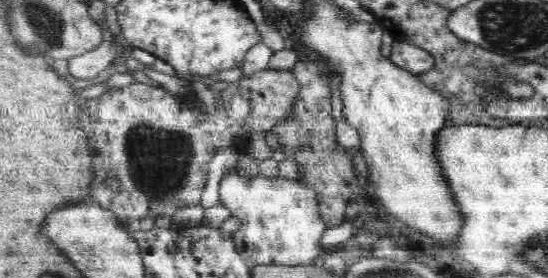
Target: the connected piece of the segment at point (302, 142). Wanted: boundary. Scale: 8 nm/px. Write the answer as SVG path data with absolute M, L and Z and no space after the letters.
M299 61L290 68L300 82L300 89L292 102L292 118L281 119L272 128L277 134L280 156L295 160L298 168L297 180L316 188L319 194L321 216L333 227L347 220L350 200L345 196L345 174L349 174L351 155L339 144L336 123L331 117L330 74L323 72L315 62Z

